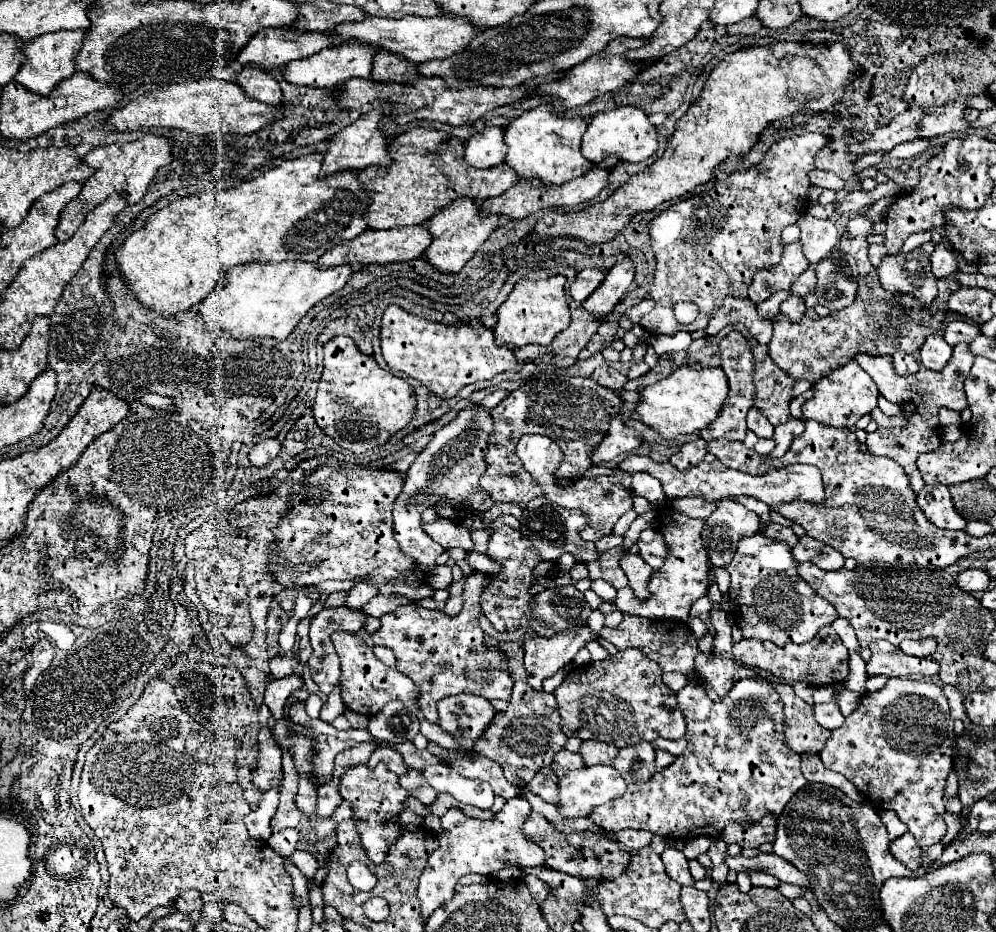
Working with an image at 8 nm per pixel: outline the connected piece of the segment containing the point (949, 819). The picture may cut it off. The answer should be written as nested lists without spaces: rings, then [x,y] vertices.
[[[964,808],[962,812],[964,814],[961,816],[945,813],[944,821],[947,825],[947,833],[941,841],[944,848],[948,846],[948,844],[950,844],[950,842],[952,842],[952,840],[954,840],[954,838],[956,838],[956,836],[958,835],[961,827],[961,819],[963,818],[963,816],[965,816],[966,809]]]

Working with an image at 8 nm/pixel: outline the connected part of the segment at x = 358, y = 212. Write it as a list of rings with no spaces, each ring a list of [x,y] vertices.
[[[322,152],[286,160],[280,166],[250,182],[242,182],[236,188],[210,188],[198,194],[190,194],[148,216],[146,226],[130,234],[122,250],[116,252],[118,266],[126,276],[126,282],[132,284],[132,294],[142,298],[148,308],[168,318],[204,300],[216,288],[222,274],[234,264],[244,264],[254,258],[270,258],[272,262],[292,258],[316,262],[332,246],[362,234],[368,228],[364,214],[370,206],[370,194],[362,186],[358,170],[344,170],[342,174],[320,178],[322,160]]]

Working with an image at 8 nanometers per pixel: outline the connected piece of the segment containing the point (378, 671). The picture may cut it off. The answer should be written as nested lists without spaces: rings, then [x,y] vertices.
[[[332,634],[332,642],[334,642],[334,648],[336,648],[336,652],[340,656],[340,664],[342,664],[340,684],[342,684],[344,704],[348,704],[346,708],[350,708],[358,714],[364,714],[364,716],[374,716],[390,700],[398,700],[404,704],[416,702],[418,690],[416,690],[414,682],[410,678],[406,678],[402,672],[398,672],[396,668],[384,666],[372,654],[372,648],[362,638],[358,638],[356,634]]]

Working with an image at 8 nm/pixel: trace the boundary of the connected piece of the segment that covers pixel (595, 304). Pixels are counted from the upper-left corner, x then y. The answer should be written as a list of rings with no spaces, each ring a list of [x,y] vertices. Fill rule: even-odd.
[[[624,256],[620,262],[616,262],[604,282],[584,300],[584,308],[592,314],[596,314],[596,318],[606,320],[612,312],[612,308],[620,302],[620,298],[624,296],[626,288],[632,284],[634,280],[634,266],[632,266],[632,258]]]

